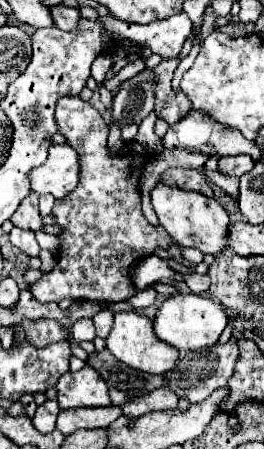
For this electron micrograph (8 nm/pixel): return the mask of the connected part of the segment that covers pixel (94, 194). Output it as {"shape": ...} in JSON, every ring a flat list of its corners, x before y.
{"shape":[[77,95,61,97,57,101,55,119,59,123,59,133,65,135,67,143,81,157,81,173,79,185,67,197,55,201,51,211,57,225,63,227,63,233,59,235,61,247,57,265,29,291,39,303,59,303,61,299,99,303,125,301,135,291,129,277,133,261,153,255,156,248,167,250,171,244,171,237,163,227,149,225,141,211,139,177,145,159,139,155,135,161,111,157,107,151,109,125,95,107]]}

